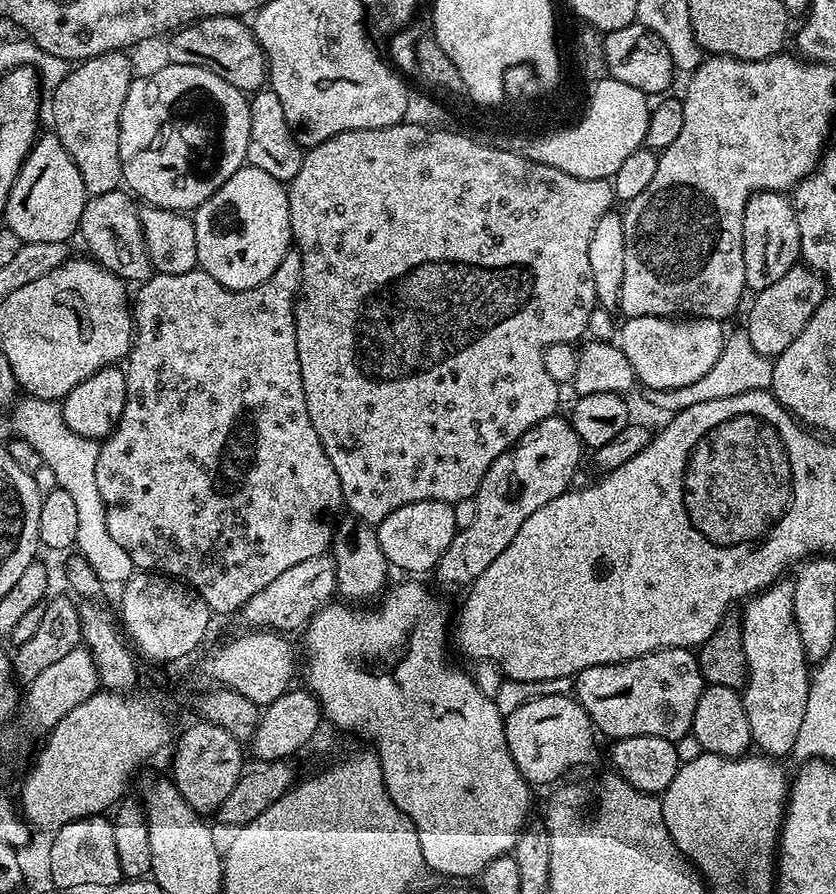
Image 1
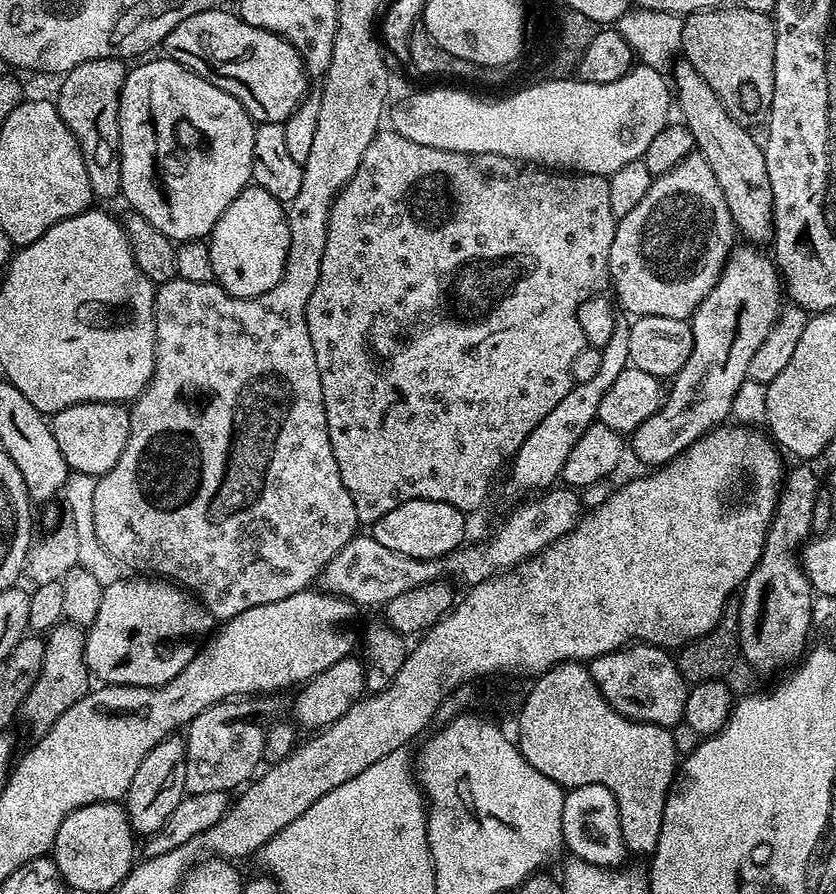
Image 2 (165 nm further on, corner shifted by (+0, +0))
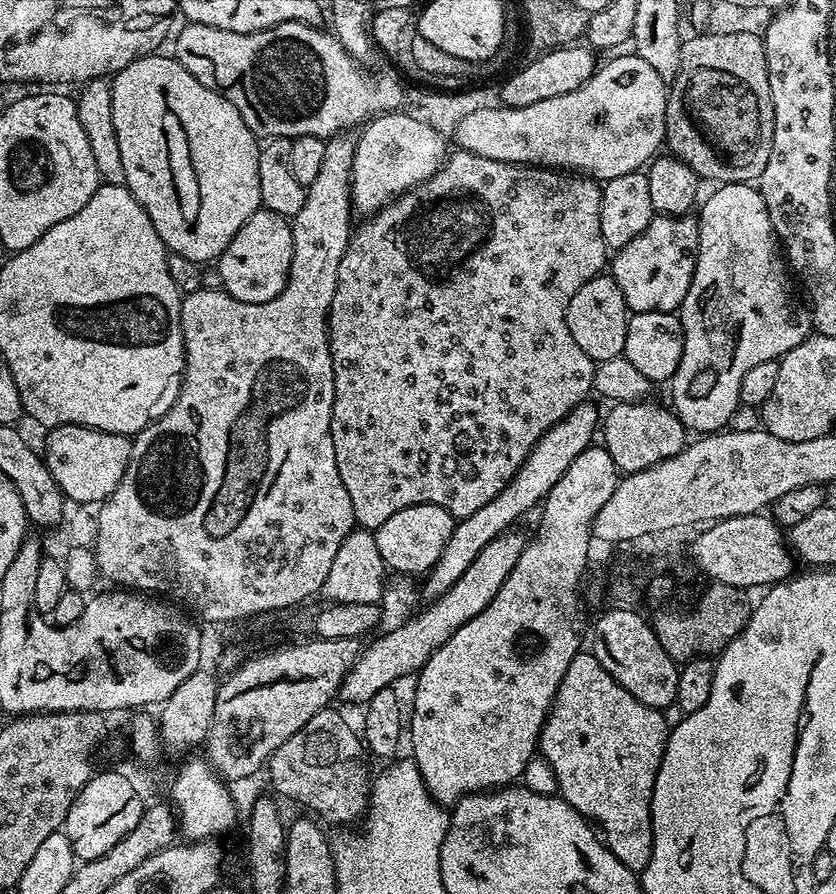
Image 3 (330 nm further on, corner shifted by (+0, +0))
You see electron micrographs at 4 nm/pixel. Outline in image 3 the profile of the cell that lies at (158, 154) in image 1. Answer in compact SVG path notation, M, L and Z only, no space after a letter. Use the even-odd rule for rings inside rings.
M149 54L138 56L130 66L126 66L121 72L115 73L111 77L112 105L114 106L114 134L118 138L118 150L122 154L122 170L124 171L124 184L132 191L134 198L146 210L150 222L154 222L154 230L158 230L158 238L162 238L165 249L171 254L181 255L188 258L199 266L207 265L215 261L230 246L234 234L242 230L242 226L248 219L261 211L260 203L260 183L258 182L258 162L262 151L258 146L258 137L254 135L242 122L242 114L224 96L220 96L214 90L202 86L190 70L186 70L171 55Z

